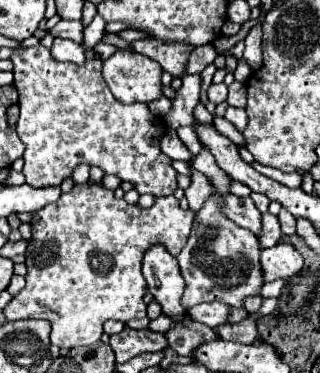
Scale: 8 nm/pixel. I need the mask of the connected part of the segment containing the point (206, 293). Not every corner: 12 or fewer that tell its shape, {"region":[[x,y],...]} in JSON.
{"region":[[210,198],[178,254],[182,306],[260,294],[258,238]]}

